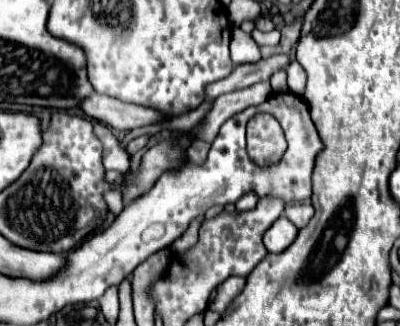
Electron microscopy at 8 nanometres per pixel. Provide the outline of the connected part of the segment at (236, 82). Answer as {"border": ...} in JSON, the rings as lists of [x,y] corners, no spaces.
{"border":[[[279,54],[279,56],[271,56],[267,60],[259,60],[255,64],[241,64],[237,66],[227,78],[217,80],[213,84],[209,84],[205,88],[205,96],[207,100],[215,100],[217,96],[225,94],[225,92],[233,92],[233,90],[241,90],[247,88],[251,84],[269,80],[269,76],[281,68],[287,68],[289,58],[287,54]]]}

